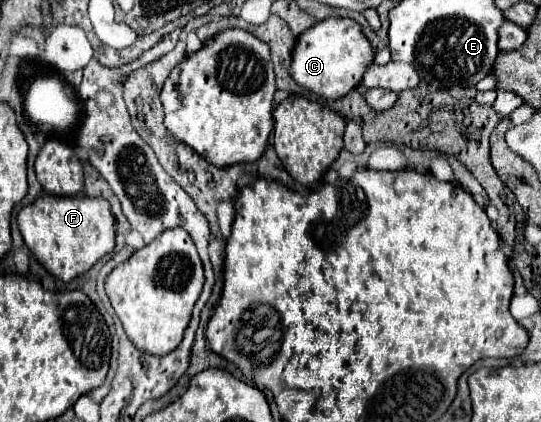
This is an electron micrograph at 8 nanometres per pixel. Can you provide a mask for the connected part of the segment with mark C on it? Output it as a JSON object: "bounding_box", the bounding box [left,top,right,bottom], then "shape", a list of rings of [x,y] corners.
{"bounding_box":[289,16,375,100],"shape":[[[331,16],[319,20],[303,34],[299,34],[295,50],[291,54],[289,74],[293,76],[293,80],[299,86],[323,96],[325,100],[337,100],[359,86],[367,66],[373,62],[375,52],[361,26],[353,18]]]}

